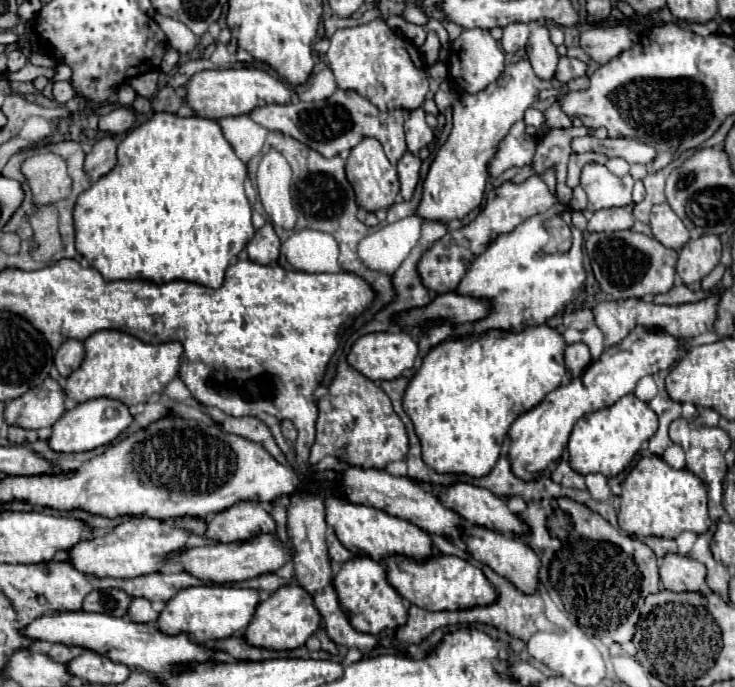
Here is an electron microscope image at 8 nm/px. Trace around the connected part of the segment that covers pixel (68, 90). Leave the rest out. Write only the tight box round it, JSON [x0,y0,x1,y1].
[52,82,74,104]

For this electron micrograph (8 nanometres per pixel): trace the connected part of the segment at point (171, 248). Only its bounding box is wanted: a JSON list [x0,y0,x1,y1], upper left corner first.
[74,114,254,288]

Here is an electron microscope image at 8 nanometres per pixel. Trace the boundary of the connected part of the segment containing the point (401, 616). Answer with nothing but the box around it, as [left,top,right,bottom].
[334,558,406,636]

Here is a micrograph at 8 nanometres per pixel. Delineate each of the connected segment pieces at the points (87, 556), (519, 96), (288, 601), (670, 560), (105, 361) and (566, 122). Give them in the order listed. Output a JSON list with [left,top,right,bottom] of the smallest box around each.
[[70,518,190,578],[418,60,554,222],[244,586,322,650],[660,554,706,592],[66,330,184,406],[544,100,572,128]]

